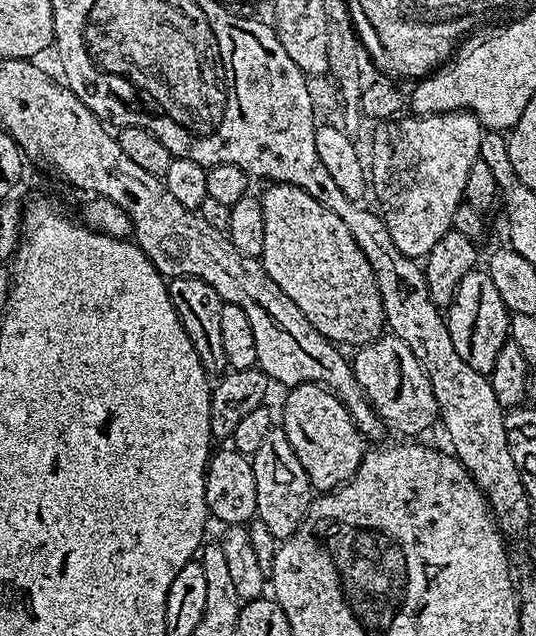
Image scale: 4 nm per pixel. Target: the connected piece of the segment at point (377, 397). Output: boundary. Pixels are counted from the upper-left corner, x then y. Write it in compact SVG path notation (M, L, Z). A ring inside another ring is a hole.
M380 334L368 344L362 345L353 356L355 377L366 394L379 419L388 429L396 428L404 432L404 437L415 438L431 423L436 423L437 409L433 386L429 382L426 370L417 362L413 350L401 342L401 338L390 334Z

